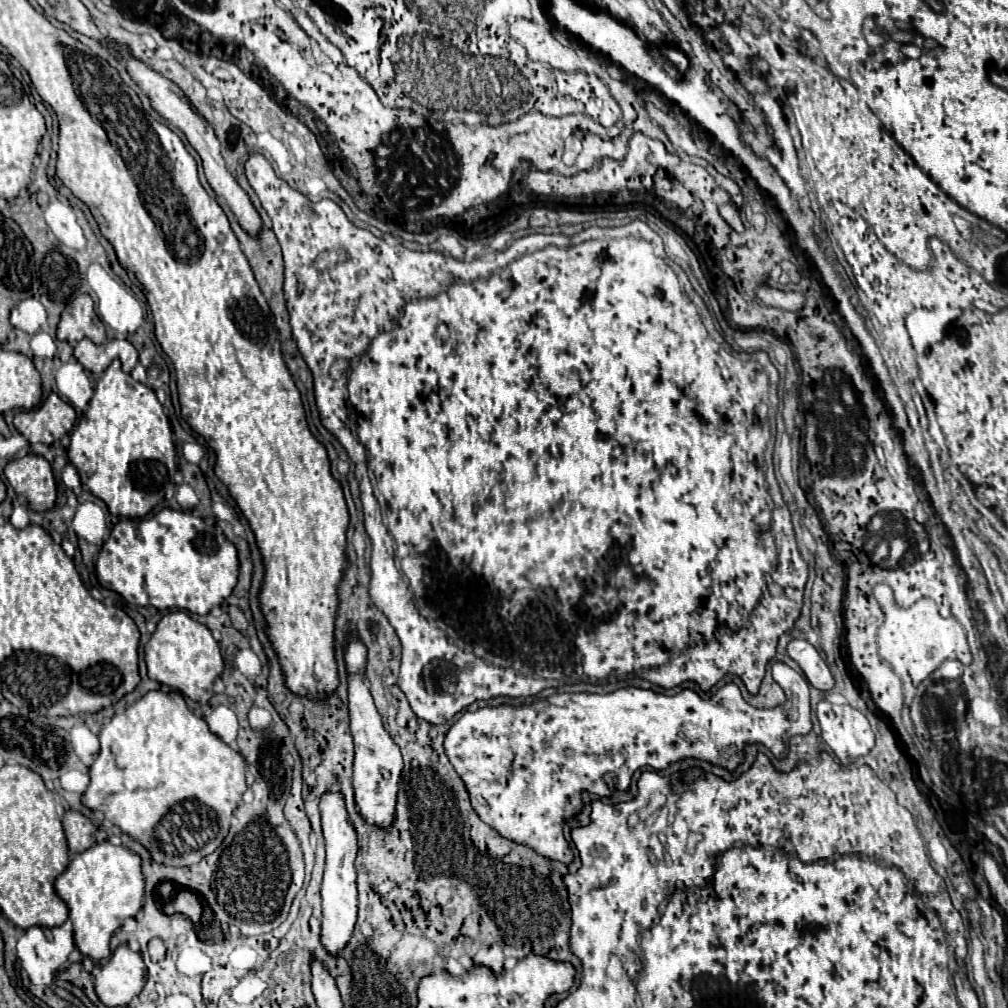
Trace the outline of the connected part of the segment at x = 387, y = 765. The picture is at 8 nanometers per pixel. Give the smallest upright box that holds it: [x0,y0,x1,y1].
[345,638,403,830]

